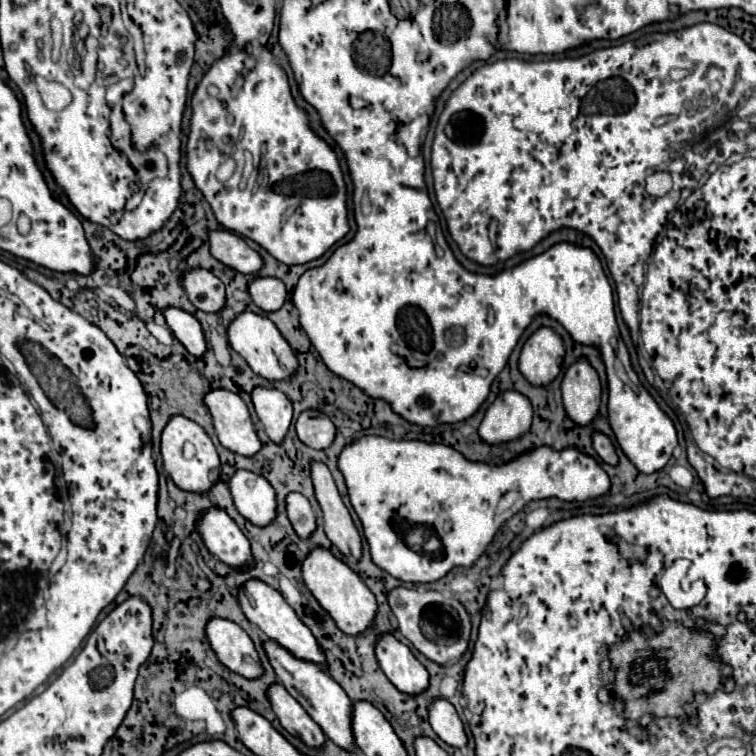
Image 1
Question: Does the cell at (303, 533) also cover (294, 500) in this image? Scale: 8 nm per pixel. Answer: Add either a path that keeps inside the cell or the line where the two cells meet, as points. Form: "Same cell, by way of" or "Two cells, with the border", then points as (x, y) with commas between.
Same cell, by way of (310, 517)

